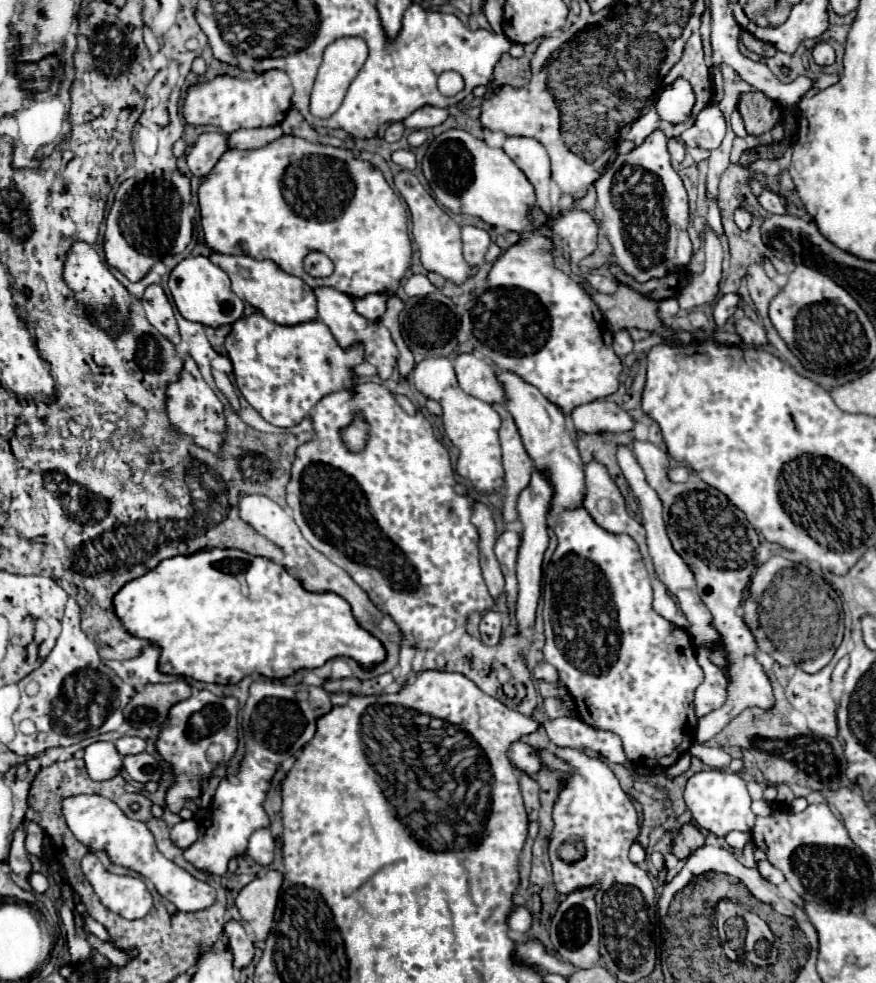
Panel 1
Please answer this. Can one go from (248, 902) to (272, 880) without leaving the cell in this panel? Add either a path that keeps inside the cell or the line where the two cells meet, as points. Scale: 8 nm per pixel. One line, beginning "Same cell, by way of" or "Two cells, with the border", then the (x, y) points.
Same cell, by way of (258, 890)

